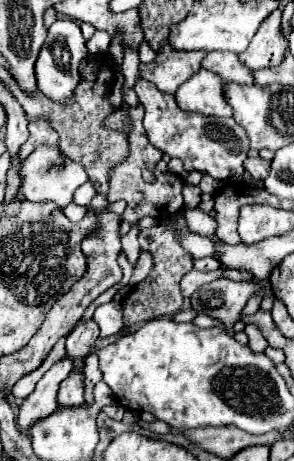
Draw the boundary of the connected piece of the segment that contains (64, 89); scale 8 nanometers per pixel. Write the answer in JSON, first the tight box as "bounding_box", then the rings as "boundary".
{"bounding_box":[36,18,88,102],"boundary":[[[58,18],[50,28],[48,28],[48,36],[46,42],[40,50],[40,56],[36,60],[36,82],[38,88],[52,100],[62,102],[66,98],[72,96],[74,88],[80,82],[80,62],[88,56],[88,48],[86,48],[86,38],[82,36],[82,30],[78,26],[78,22],[70,20],[70,18]]]}

